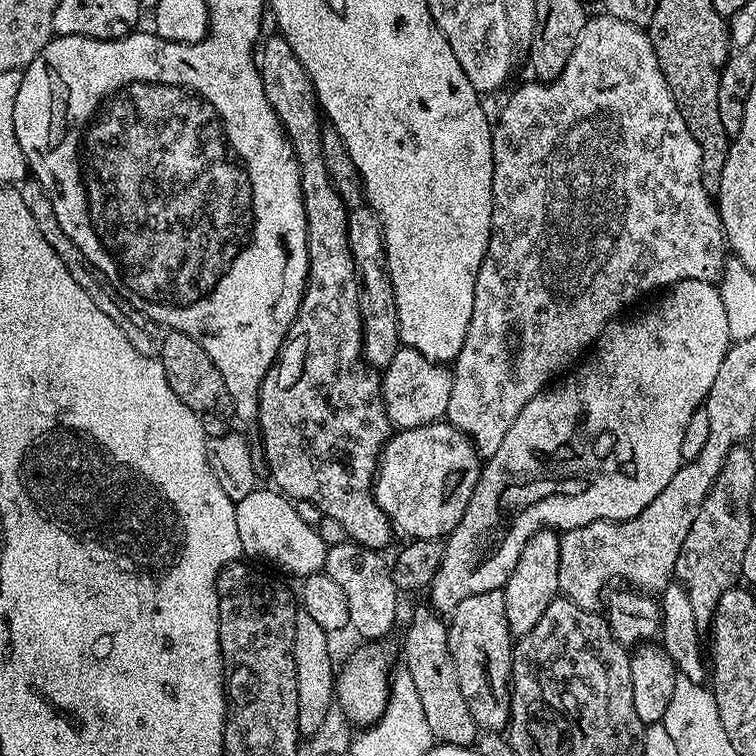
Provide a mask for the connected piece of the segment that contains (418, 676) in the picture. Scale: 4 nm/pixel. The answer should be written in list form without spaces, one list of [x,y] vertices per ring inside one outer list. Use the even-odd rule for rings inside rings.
[[[425,606],[413,614],[404,632],[402,664],[410,670],[410,678],[414,678],[433,741],[454,748],[473,747],[478,740],[478,729],[470,706],[466,706],[466,698],[462,698],[462,686],[458,686],[458,670],[450,654],[448,625],[431,607]]]

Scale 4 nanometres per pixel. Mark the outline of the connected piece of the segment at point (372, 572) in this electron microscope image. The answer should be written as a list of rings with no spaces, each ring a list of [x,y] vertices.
[[[345,542],[329,547],[323,567],[323,571],[328,572],[330,578],[334,578],[334,582],[338,582],[338,586],[342,586],[342,590],[346,593],[346,603],[350,605],[351,631],[354,630],[358,635],[365,636],[363,639],[368,642],[383,641],[383,636],[396,624],[398,589],[392,577],[389,561],[387,559],[384,561],[380,556],[383,555],[377,549],[367,548],[355,542]]]

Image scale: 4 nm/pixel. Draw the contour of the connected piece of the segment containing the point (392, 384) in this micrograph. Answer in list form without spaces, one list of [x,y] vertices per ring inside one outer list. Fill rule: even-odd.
[[[400,347],[383,369],[380,393],[384,395],[386,414],[397,429],[417,428],[443,421],[448,415],[453,373],[443,363],[428,359],[418,350]]]

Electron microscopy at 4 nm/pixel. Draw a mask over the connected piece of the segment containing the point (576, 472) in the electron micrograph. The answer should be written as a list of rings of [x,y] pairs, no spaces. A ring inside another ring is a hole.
[[[683,280],[673,284],[661,296],[664,297],[657,304],[650,305],[641,316],[625,315],[623,318],[609,320],[607,326],[601,330],[594,350],[589,351],[563,377],[564,384],[557,383],[555,386],[545,388],[543,392],[530,398],[530,402],[526,402],[522,410],[518,410],[518,418],[514,418],[510,430],[506,430],[506,438],[502,438],[502,446],[498,446],[498,450],[494,450],[494,454],[483,461],[480,480],[466,506],[466,514],[462,514],[462,522],[458,522],[458,526],[454,526],[454,530],[444,540],[442,566],[438,566],[438,574],[434,574],[430,585],[430,593],[432,592],[430,604],[437,613],[451,614],[458,606],[458,602],[462,602],[462,598],[470,598],[470,594],[486,594],[490,590],[503,589],[514,566],[518,566],[518,554],[522,554],[522,546],[526,546],[526,542],[530,542],[530,538],[544,528],[566,533],[595,520],[629,520],[642,514],[642,510],[646,510],[646,506],[650,506],[650,502],[654,502],[654,498],[658,498],[658,494],[666,490],[666,482],[674,478],[682,463],[680,451],[684,427],[686,422],[690,422],[690,414],[694,414],[694,410],[707,400],[710,386],[714,386],[718,366],[722,366],[722,358],[726,358],[730,347],[730,330],[726,326],[726,310],[722,307],[719,287],[713,282]]]

